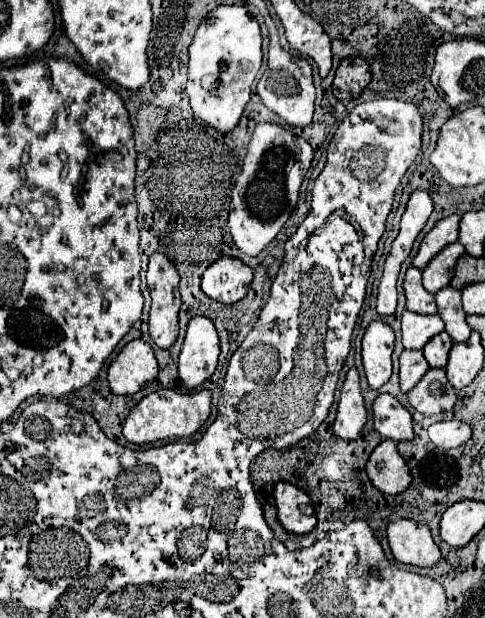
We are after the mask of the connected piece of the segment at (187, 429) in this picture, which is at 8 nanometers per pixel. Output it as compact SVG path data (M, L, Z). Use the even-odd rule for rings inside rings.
M156 390L148 394L146 398L136 404L124 424L124 438L132 444L146 444L154 440L164 440L164 438L184 438L192 436L210 416L210 390L200 390L192 394L180 394L174 390Z

